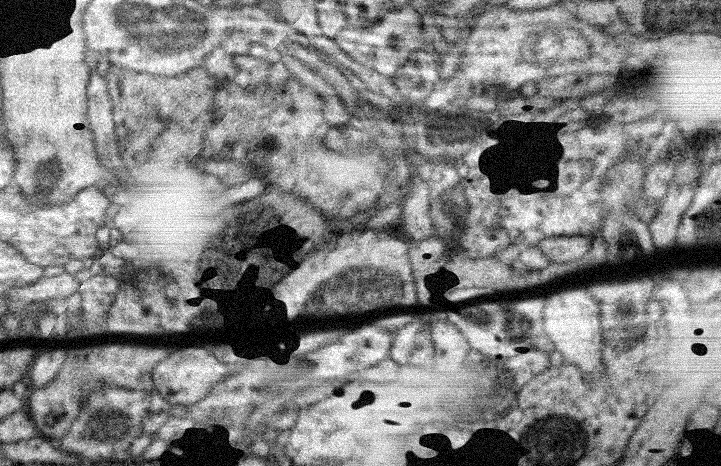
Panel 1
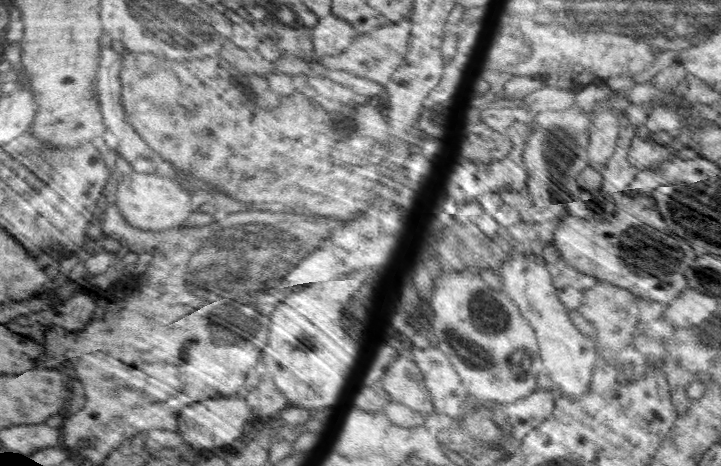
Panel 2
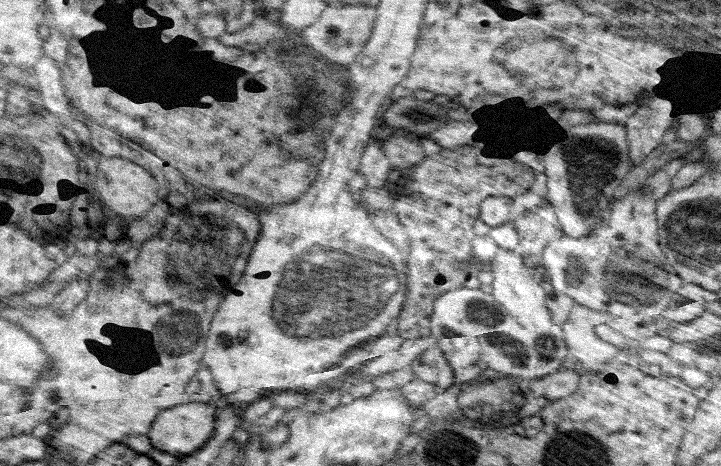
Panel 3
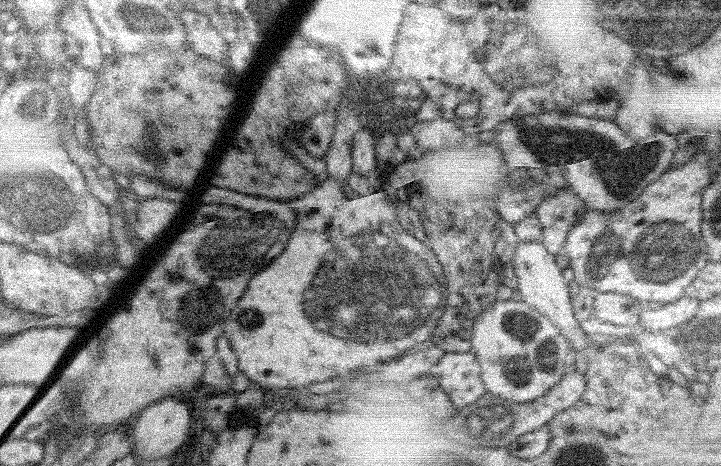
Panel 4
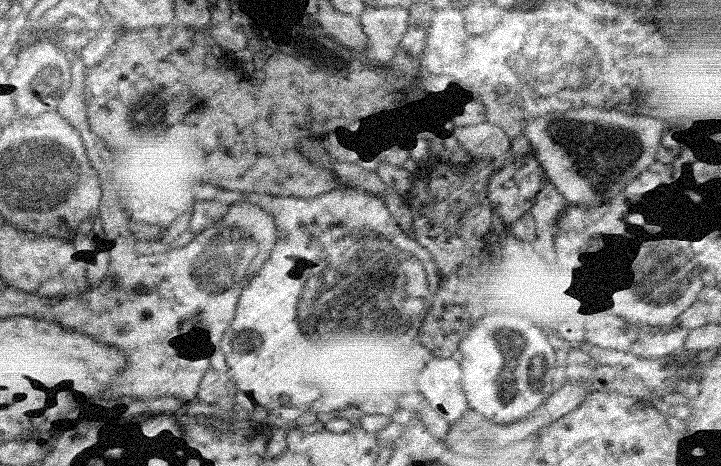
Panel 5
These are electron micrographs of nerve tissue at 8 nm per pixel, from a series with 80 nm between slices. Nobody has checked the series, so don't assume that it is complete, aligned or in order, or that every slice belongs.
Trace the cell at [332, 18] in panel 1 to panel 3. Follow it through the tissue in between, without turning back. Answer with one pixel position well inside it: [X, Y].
[306, 4]

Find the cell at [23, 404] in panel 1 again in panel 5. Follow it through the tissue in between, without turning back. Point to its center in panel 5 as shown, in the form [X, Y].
[13, 455]

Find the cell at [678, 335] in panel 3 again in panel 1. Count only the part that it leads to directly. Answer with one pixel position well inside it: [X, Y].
[707, 280]

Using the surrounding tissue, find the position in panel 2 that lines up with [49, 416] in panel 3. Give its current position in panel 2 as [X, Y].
[67, 409]

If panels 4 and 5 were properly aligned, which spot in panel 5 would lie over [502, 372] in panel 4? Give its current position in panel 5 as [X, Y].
[484, 379]

